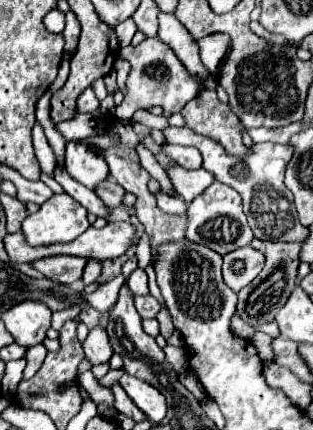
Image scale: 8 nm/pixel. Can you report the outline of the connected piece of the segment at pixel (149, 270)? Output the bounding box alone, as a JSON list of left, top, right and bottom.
[145,264,166,308]

